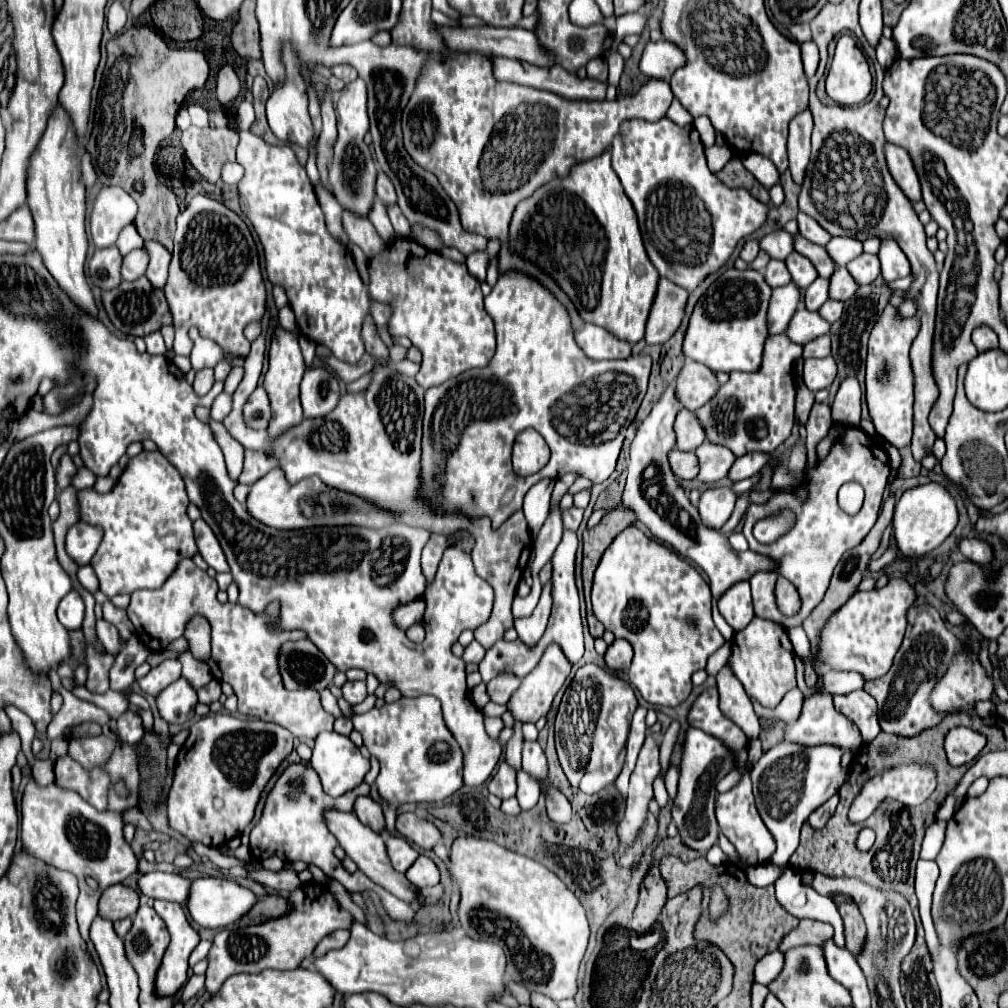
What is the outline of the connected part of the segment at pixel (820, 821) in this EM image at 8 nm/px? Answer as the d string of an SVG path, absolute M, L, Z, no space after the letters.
M833 795L829 801L825 801L819 809L815 809L815 811L811 813L811 817L809 817L809 825L811 825L813 829L821 829L821 827L825 827L827 821L829 821L829 817L835 813L837 803L839 803L839 795Z

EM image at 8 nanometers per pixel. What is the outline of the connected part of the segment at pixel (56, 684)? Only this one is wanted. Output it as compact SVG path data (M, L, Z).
M51 669L49 672L49 678L53 690L59 692L63 697L61 709L47 727L47 736L50 741L63 737L66 727L76 725L76 722L77 724L96 722L103 726L111 720L105 710L90 702L80 700L71 691L66 690L62 686L61 678L55 669Z

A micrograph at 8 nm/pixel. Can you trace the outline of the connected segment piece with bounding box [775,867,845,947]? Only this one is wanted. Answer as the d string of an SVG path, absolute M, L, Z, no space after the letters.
M785 867L783 875L775 883L775 896L791 915L799 919L809 917L829 923L834 929L833 940L837 941L837 945L845 947L843 921L835 903L829 897L823 897L811 887L803 885L799 871L791 871L791 867Z

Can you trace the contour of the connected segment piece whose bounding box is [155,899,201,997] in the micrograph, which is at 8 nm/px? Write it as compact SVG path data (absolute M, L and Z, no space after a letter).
M159 899L159 901L155 901L155 911L167 923L167 929L171 933L171 943L169 943L165 957L161 961L161 967L157 971L155 995L171 997L187 983L187 979L189 979L187 959L201 939L199 939L197 931L189 925L181 905Z

